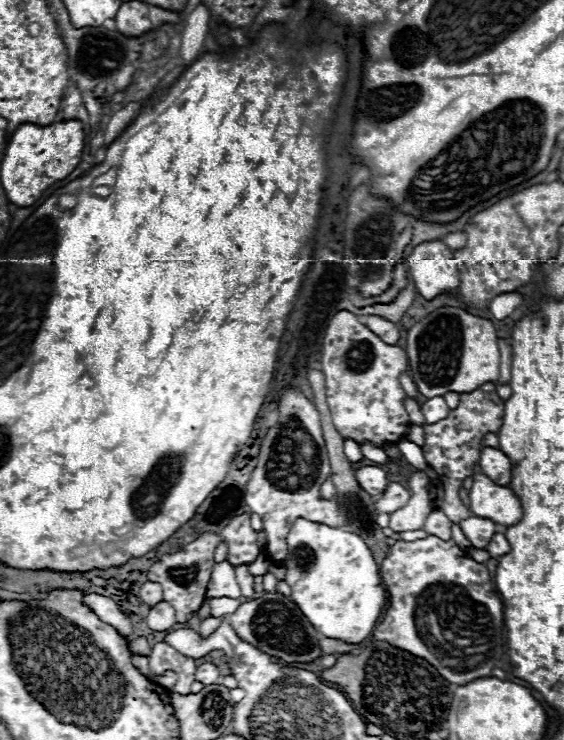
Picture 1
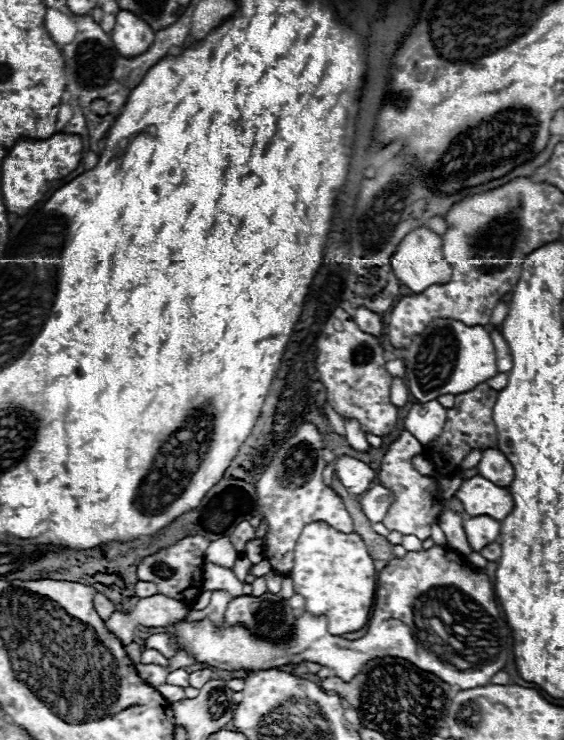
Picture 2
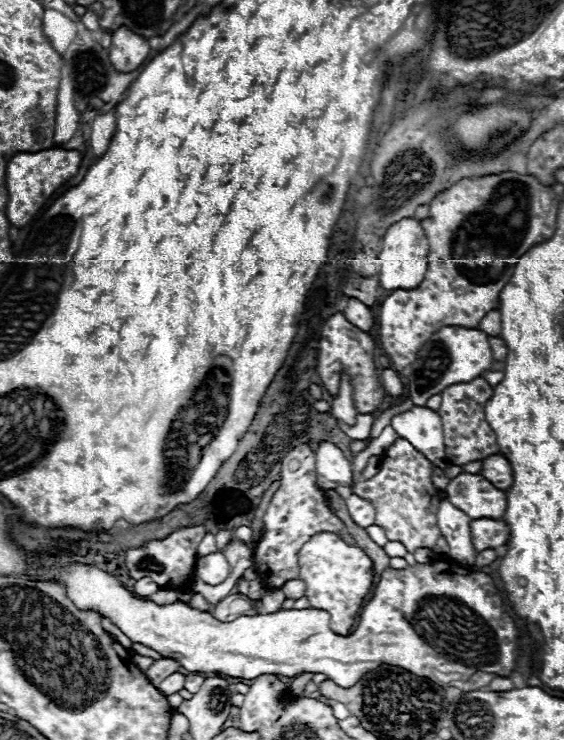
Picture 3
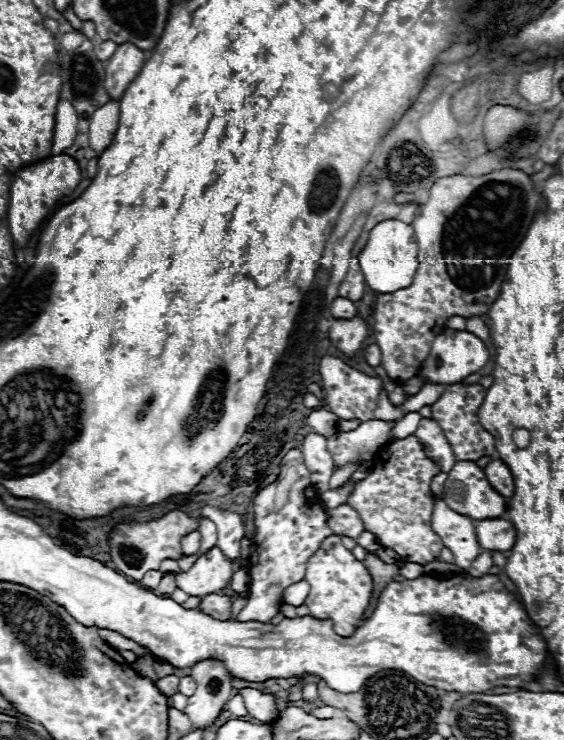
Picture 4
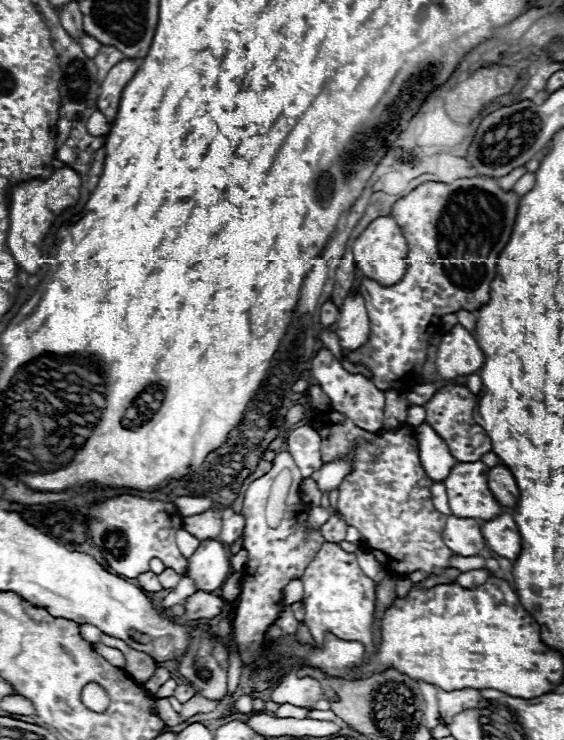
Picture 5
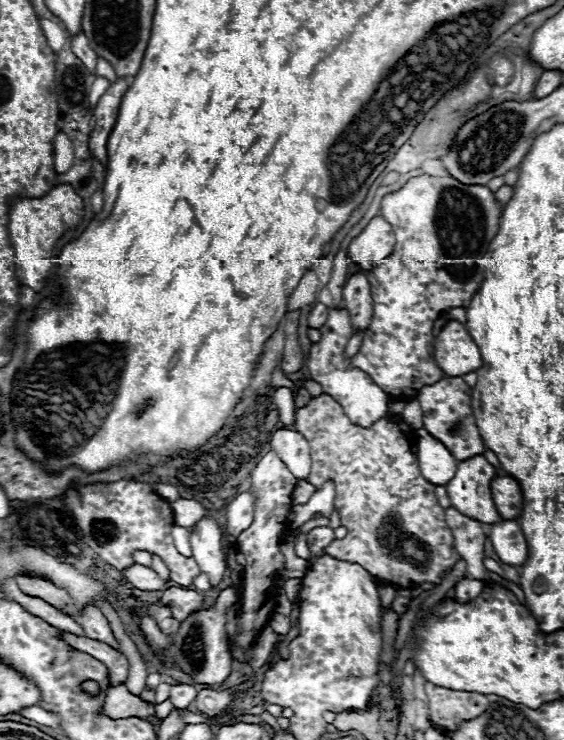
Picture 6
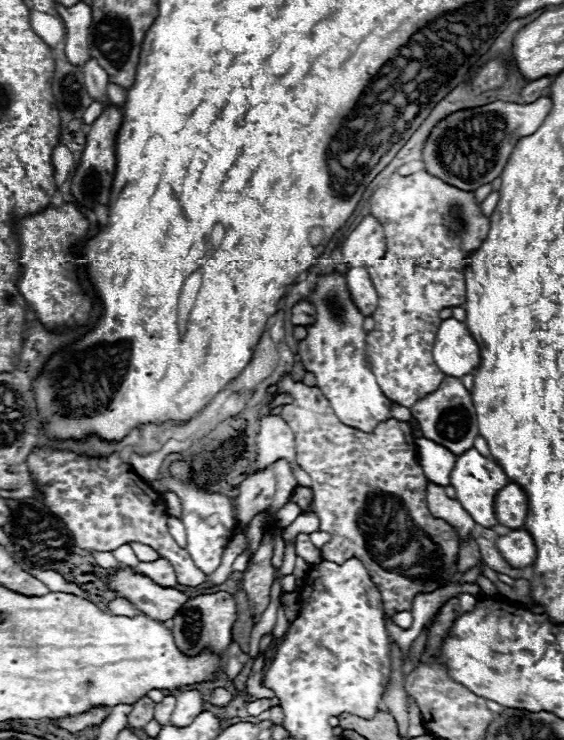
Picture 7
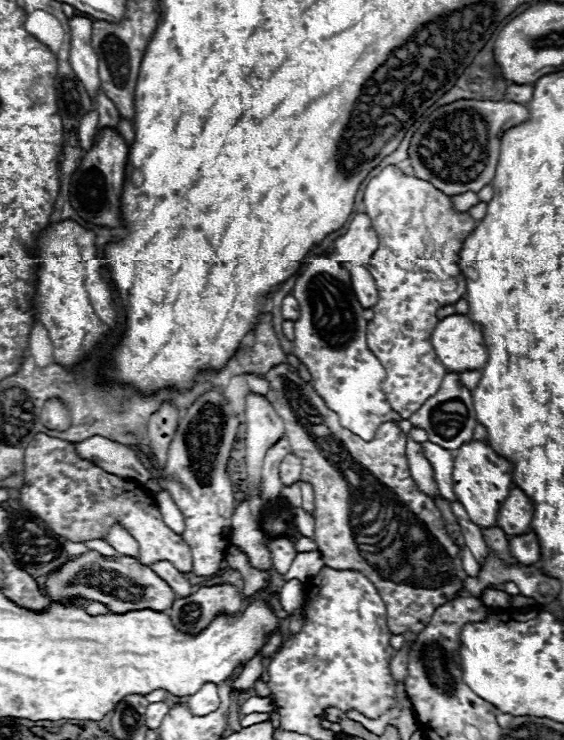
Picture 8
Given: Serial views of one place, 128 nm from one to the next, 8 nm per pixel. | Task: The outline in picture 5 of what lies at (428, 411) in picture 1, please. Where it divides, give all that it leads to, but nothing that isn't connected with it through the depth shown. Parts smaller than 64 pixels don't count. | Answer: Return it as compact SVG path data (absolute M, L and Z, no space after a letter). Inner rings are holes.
M426 422L416 428L420 464L432 482L444 482L458 460L450 454L446 442ZM338 460L338 462L326 464L326 466L322 466L320 470L316 470L316 474L312 474L312 478L316 480L318 490L320 490L322 494L326 494L326 492L332 492L334 488L338 488L340 482L342 482L342 478L344 478L348 472L350 472L350 464Z

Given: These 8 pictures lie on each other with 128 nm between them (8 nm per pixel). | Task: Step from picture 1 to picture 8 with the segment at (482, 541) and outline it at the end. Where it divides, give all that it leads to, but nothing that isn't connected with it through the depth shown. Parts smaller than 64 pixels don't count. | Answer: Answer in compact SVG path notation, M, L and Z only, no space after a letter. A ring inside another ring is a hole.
M534 532L520 534L510 540L510 552L520 564L536 564L540 560L540 542Z

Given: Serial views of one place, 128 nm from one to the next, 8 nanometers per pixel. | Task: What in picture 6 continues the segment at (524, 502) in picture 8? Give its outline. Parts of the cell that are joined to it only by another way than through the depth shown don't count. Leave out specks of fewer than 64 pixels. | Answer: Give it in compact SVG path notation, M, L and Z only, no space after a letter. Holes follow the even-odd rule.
M496 476L490 488L492 488L492 498L494 498L498 514L504 520L516 520L524 506L520 484L512 476Z

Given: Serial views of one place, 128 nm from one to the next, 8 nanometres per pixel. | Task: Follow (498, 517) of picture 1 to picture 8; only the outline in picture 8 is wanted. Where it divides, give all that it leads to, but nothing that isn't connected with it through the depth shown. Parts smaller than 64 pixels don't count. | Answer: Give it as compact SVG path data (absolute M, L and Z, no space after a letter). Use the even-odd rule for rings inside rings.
M480 440L466 442L464 446L460 446L460 450L454 450L452 454L454 454L452 480L454 480L454 492L460 504L464 506L464 510L468 512L474 524L484 528L496 526L498 510L514 486L512 462L508 462L506 458L500 458L500 454L496 454L492 446L488 446L488 442L480 442Z

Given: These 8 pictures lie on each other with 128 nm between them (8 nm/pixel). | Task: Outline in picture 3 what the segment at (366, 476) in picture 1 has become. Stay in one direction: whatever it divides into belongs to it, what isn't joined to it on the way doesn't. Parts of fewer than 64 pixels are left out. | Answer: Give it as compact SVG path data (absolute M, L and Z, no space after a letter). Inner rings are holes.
M330 442L316 444L316 474L320 488L334 490L338 486L348 486L352 482L352 470L348 458Z

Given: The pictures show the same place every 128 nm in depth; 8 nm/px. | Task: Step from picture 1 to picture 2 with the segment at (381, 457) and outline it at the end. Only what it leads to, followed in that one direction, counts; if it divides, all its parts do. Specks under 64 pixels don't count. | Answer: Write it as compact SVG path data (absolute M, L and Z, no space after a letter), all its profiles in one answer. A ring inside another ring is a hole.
M344 418L344 426L346 426L346 440L348 440L348 444L350 444L354 450L364 452L364 450L370 448L370 444L366 442L364 432L360 430L360 424L358 424L356 420L346 420L346 418Z

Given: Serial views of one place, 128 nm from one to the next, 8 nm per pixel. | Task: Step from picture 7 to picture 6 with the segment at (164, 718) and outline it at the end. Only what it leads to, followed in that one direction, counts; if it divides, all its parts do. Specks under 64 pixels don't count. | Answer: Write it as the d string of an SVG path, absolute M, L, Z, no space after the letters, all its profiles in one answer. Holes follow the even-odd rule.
M178 684L178 686L172 686L170 688L170 702L176 706L176 708L186 708L194 702L196 698L196 688L190 686L190 684Z

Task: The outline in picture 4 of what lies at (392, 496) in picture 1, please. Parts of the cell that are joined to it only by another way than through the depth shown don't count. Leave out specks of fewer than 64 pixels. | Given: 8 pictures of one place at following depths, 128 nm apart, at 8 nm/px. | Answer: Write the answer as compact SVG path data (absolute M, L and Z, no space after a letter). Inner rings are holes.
M346 504L334 510L328 510L328 526L332 526L332 532L336 536L350 536L350 538L358 538L360 532L364 530L356 510L352 510Z

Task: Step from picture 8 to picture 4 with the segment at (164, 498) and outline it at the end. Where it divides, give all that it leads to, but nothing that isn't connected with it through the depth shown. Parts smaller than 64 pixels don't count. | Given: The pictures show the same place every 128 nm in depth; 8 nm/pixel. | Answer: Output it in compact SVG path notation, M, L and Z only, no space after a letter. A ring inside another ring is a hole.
M198 532L186 534L186 536L180 540L180 544L182 544L182 554L184 554L184 556L192 556L192 554L196 554L198 548L200 548L200 534L198 534Z

